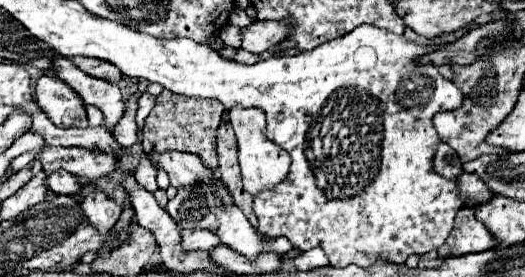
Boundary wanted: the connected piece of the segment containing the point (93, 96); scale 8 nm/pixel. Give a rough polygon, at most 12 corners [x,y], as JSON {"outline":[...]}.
{"outline":[[66,57],[54,75],[104,115],[112,133],[124,113],[120,89],[82,73]]}

